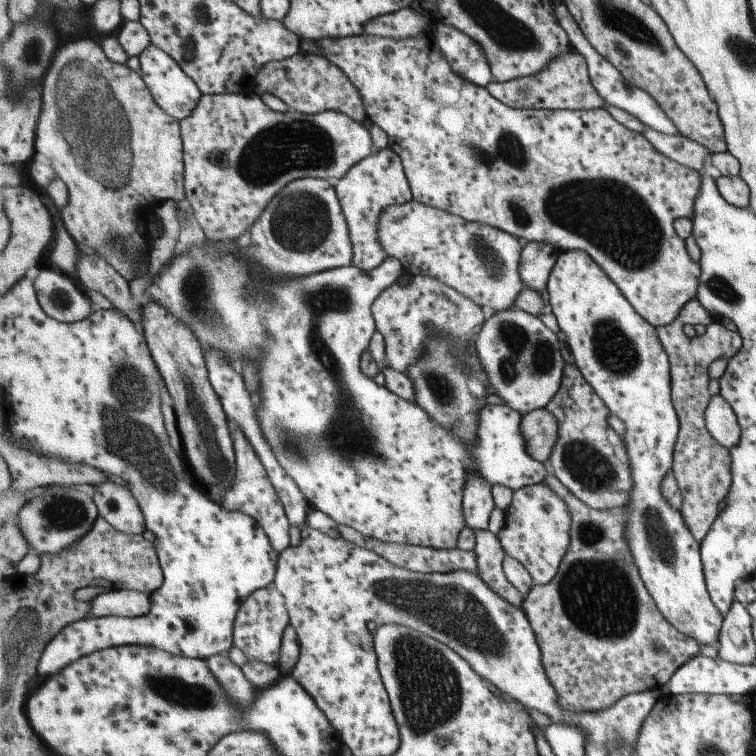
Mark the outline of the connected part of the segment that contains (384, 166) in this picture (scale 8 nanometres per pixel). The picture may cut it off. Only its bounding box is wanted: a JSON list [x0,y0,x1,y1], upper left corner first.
[334,147,414,272]

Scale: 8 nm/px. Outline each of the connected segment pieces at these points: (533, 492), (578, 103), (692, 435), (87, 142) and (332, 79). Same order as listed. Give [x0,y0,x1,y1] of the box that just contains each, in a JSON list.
[[496,481,572,584],[486,50,606,110],[657,300,744,544],[35,37,188,282],[257,52,368,122]]

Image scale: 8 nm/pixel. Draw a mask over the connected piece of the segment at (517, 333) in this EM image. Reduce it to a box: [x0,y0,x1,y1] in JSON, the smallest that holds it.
[473,308,565,415]

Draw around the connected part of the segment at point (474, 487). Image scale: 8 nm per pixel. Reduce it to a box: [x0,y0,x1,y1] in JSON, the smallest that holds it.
[464,472,496,531]

